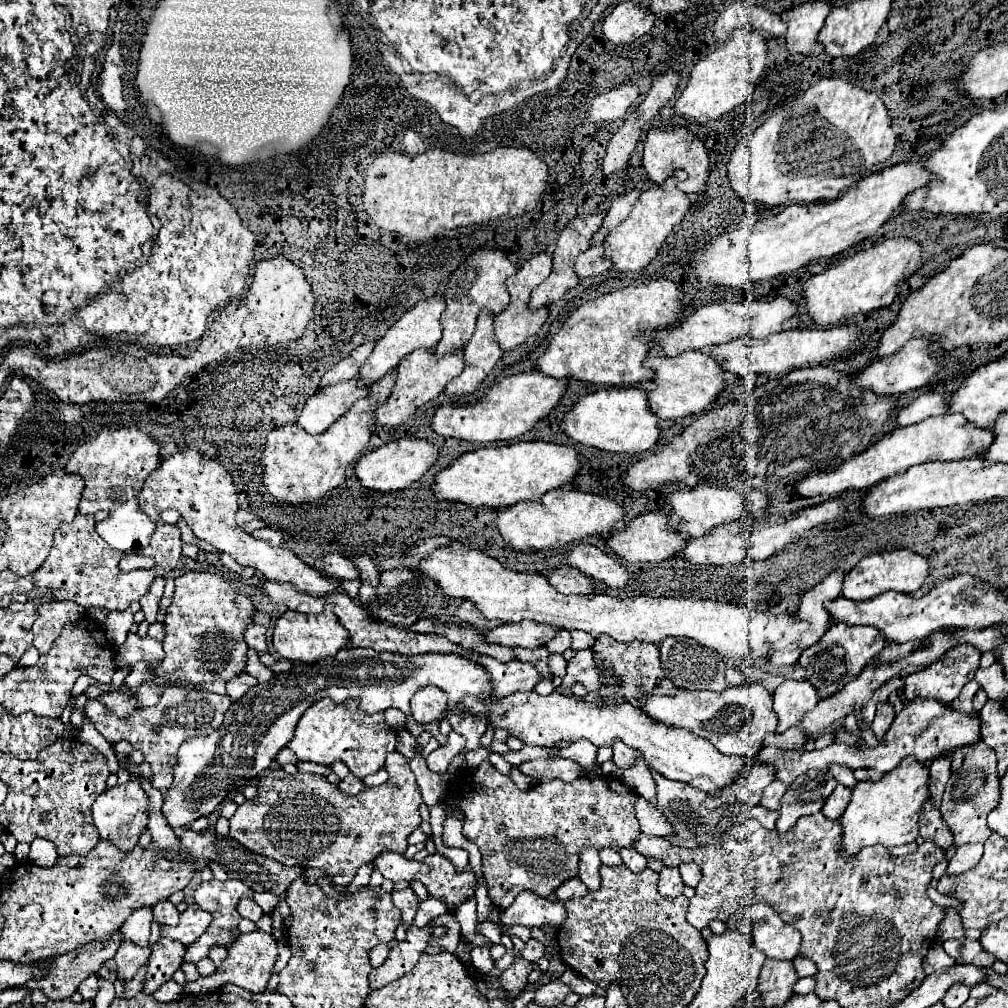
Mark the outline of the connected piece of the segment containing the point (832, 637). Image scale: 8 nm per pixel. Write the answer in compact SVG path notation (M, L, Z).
M833 619L831 627L825 631L825 635L809 649L805 649L799 657L799 665L805 671L805 679L819 691L821 697L829 697L837 693L847 681L853 681L859 677L865 663L869 663L875 655L881 653L885 647L885 637L879 629L873 627L857 627L857 625L845 625L843 621Z

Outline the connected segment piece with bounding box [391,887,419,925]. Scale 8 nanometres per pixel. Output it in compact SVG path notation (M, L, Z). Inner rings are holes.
M407 887L407 889L403 889L403 891L391 891L391 897L393 897L395 907L401 911L403 921L405 921L407 925L411 925L415 913L417 913L417 903L419 903L415 891L413 891L411 887Z

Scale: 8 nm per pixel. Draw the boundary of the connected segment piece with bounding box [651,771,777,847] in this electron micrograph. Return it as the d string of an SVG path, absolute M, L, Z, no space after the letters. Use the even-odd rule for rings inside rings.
M651 771L653 779L657 783L657 807L663 811L663 815L667 817L667 821L671 823L675 835L679 835L681 839L693 839L699 845L717 845L721 843L723 835L729 831L729 827L745 821L745 819L755 819L759 821L765 829L773 829L775 821L777 821L777 813L763 809L761 805L757 807L747 807L747 805L727 805L727 807L717 807L717 809L707 809L705 801L709 799L709 793L693 789L691 785L685 785L681 781L669 781L667 777L659 775L657 771ZM723 819L731 819L731 825L727 829L721 829L721 821Z

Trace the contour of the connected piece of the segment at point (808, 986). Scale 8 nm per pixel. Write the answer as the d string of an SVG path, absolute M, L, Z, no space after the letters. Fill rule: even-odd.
M801 977L799 981L797 981L797 985L793 987L793 991L797 993L797 995L807 995L807 993L811 993L815 989L815 977Z

